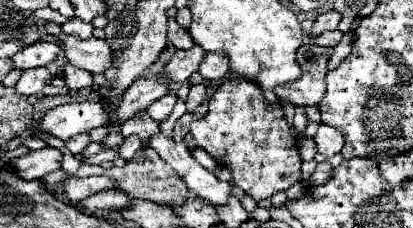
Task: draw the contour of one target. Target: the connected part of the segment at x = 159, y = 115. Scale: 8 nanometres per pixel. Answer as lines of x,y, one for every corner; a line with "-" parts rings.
168,94
166,98
156,100
146,112
148,112
148,116
152,116
152,120
162,122
162,120
166,120
166,118
172,114
172,106
174,106
174,102
176,102
176,96

